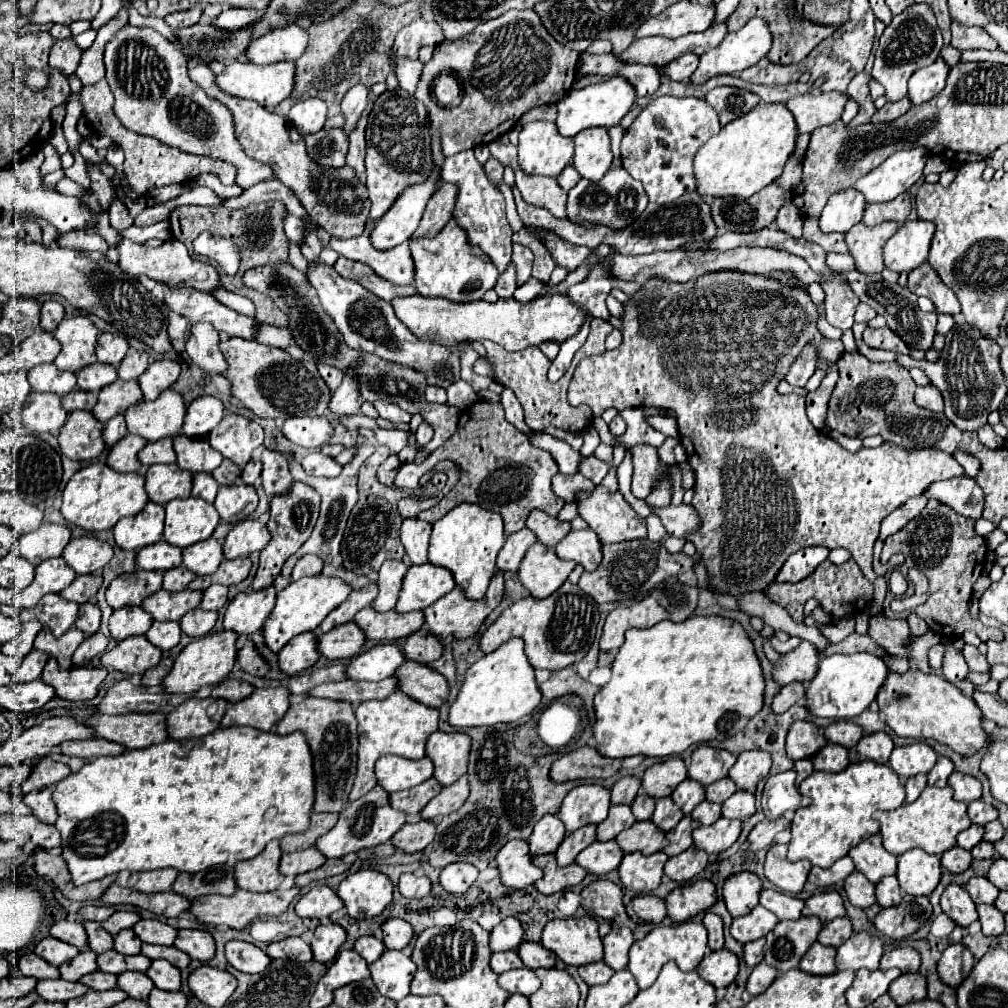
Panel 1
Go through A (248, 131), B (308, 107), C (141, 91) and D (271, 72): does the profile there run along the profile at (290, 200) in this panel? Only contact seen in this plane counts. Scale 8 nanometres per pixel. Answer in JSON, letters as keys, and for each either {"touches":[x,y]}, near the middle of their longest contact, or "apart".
{"A":{"touches":[294,194]},"B":"apart","C":{"touches":[259,182]},"D":"apart"}

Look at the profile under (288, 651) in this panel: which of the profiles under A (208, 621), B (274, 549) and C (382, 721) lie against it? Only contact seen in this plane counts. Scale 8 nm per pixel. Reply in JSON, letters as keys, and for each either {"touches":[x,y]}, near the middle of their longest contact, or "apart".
{"A":"apart","B":"apart","C":"apart"}

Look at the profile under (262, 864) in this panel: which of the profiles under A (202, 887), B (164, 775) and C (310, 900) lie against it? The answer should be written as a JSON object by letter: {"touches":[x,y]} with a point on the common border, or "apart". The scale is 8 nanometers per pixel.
{"A":{"touches":[234,877]},"B":{"touches":[258,853]},"C":"apart"}

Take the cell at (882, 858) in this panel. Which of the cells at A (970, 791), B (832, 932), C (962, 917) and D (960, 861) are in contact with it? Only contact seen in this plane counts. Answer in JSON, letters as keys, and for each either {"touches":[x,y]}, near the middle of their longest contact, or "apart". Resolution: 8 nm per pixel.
{"A":"apart","B":"apart","C":"apart","D":"apart"}

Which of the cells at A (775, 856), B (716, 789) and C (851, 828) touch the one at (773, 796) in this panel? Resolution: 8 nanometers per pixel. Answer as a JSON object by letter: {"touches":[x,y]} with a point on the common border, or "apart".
{"A":"apart","B":"apart","C":{"touches":[801,793]}}

